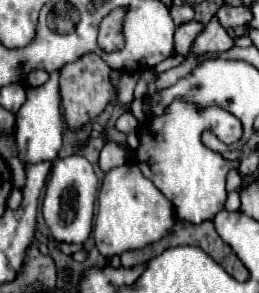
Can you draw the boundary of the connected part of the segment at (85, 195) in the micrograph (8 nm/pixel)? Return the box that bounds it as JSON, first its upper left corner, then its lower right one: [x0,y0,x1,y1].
[43,154,97,244]

